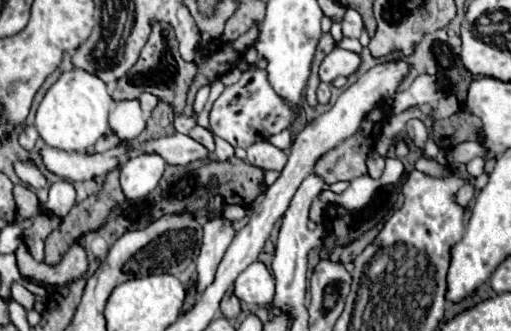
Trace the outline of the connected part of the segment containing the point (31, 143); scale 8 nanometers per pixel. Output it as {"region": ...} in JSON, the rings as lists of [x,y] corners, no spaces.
{"region":[[[29,126],[29,128],[25,128],[25,130],[23,130],[23,134],[19,136],[19,142],[21,142],[21,146],[23,146],[23,148],[27,148],[27,150],[31,150],[31,152],[33,152],[33,148],[35,148],[38,138],[39,134],[36,128],[34,126]]]}

